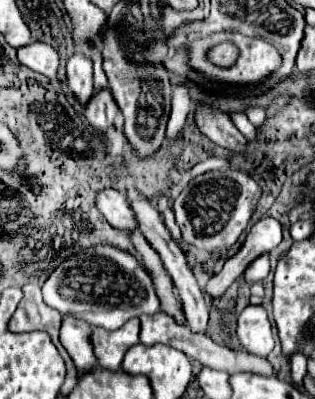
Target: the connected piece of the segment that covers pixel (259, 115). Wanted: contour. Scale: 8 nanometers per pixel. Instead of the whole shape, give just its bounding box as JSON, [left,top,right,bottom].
[246,106,266,129]

